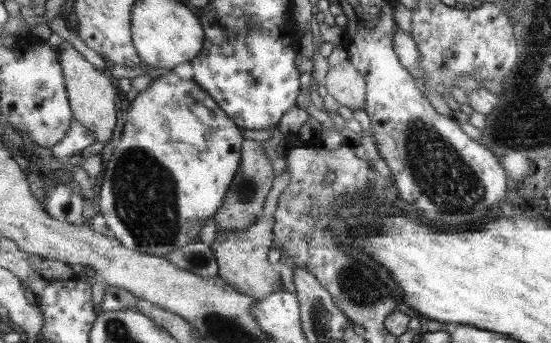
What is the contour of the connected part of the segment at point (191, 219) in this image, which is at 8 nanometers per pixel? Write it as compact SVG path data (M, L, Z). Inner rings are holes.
M160 71L149 88L130 102L121 140L107 152L99 213L105 217L110 235L131 250L160 257L199 240L199 232L223 204L243 157L243 136L235 123L195 79L182 80L173 71Z

